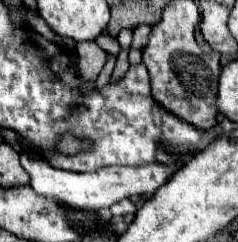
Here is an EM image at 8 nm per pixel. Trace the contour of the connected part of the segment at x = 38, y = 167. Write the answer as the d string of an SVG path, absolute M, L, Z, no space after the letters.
M21 152L20 162L30 176L30 186L42 197L54 199L56 203L84 209L84 211L100 211L108 209L113 204L130 195L152 195L154 191L166 183L166 179L172 175L172 169L166 165L142 165L131 166L107 166L100 167L96 171L76 173L50 167L44 158L37 153Z

